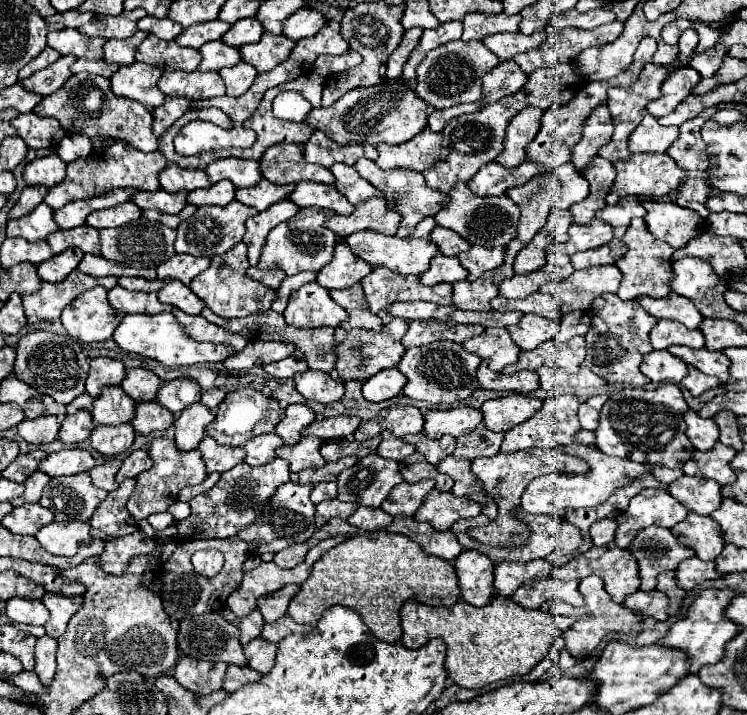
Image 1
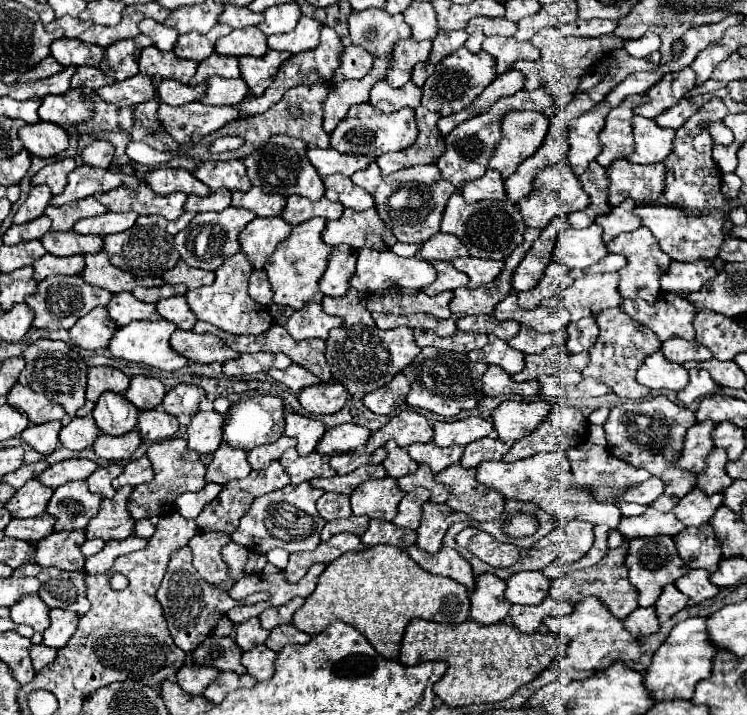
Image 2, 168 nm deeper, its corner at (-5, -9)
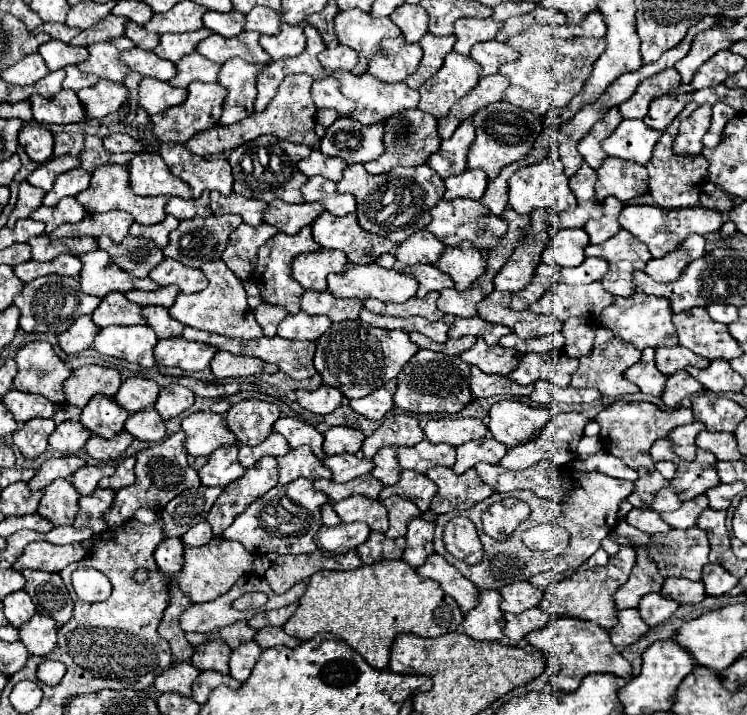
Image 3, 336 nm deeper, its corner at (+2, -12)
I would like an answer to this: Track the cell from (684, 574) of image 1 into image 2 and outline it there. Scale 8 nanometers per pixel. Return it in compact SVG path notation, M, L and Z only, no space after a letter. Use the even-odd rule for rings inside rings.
M691 569L685 577L681 577L681 579L675 581L675 587L683 595L687 595L689 599L701 603L701 601L707 601L707 599L717 597L717 593L719 593L717 585L713 585L709 581L709 577L711 575L705 569Z

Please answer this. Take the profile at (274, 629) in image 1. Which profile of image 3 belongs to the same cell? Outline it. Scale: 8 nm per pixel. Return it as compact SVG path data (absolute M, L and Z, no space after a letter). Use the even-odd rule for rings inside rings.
M268 626L268 628L262 628L258 630L258 634L254 636L256 644L262 648L262 650L268 650L272 646L286 646L286 648L296 648L300 644L298 638L292 638L288 636L282 628L274 628L274 626Z

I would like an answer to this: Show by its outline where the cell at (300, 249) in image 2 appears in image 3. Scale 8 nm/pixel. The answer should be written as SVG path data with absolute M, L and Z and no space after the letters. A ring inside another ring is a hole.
M304 226L294 236L288 236L284 232L278 232L270 242L266 242L258 250L258 264L256 264L256 270L254 270L254 276L252 276L254 284L258 284L258 290L260 290L262 300L268 302L268 304L282 304L290 314L298 312L300 310L300 298L304 294L304 288L290 276L290 264L292 264L292 258L296 254L318 252L318 250L320 250L320 246L312 240L310 226Z

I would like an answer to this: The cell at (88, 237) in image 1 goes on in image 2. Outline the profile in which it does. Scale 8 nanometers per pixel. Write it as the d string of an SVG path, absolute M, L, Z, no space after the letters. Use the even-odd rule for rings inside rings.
M45 233L41 239L47 253L57 257L67 255L87 255L99 253L103 249L103 239L99 235L79 235L79 233Z

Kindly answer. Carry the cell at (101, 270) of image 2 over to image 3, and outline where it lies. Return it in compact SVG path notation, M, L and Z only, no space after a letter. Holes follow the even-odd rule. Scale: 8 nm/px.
M94 250L80 256L82 272L80 286L84 294L90 296L106 296L108 292L128 292L128 290L146 290L152 292L158 288L150 278L134 278L128 272L122 272L104 250Z

